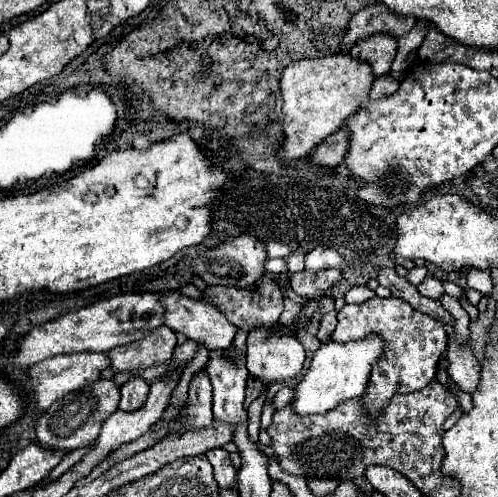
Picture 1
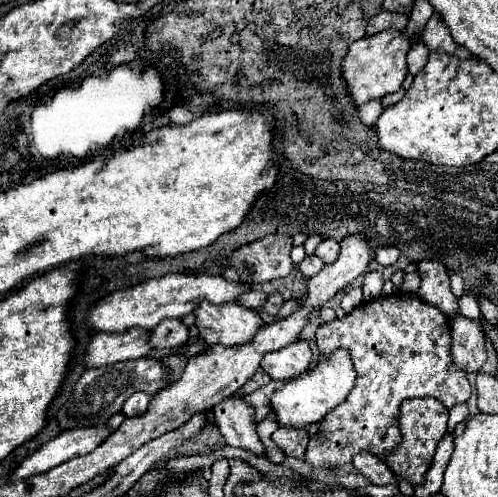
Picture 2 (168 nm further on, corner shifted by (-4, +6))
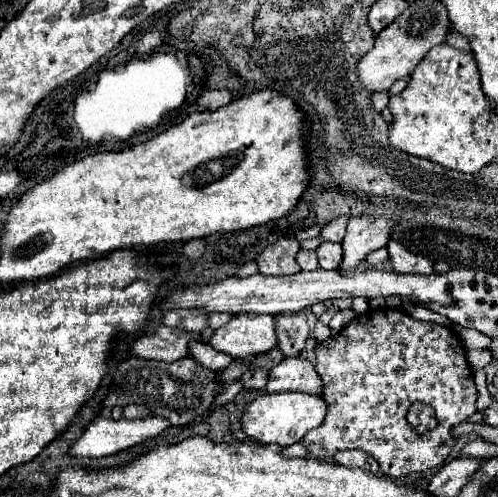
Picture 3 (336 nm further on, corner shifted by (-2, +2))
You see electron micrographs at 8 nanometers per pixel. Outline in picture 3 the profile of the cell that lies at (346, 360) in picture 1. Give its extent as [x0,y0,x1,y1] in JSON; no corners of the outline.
[242,392,326,446]

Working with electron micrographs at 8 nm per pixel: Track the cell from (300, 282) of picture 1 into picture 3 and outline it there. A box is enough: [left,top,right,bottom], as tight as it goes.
[296,250,318,270]

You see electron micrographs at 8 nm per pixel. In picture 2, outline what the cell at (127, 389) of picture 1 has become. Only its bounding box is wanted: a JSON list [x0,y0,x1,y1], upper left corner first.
[122,392,152,418]

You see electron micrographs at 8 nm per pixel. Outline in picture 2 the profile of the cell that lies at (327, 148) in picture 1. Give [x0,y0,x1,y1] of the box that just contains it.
[358,100,382,126]

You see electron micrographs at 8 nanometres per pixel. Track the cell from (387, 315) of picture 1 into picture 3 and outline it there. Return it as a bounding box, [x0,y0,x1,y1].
[302,308,478,478]

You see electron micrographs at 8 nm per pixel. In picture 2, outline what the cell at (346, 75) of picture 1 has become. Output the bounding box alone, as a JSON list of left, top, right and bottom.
[344,28,412,104]

